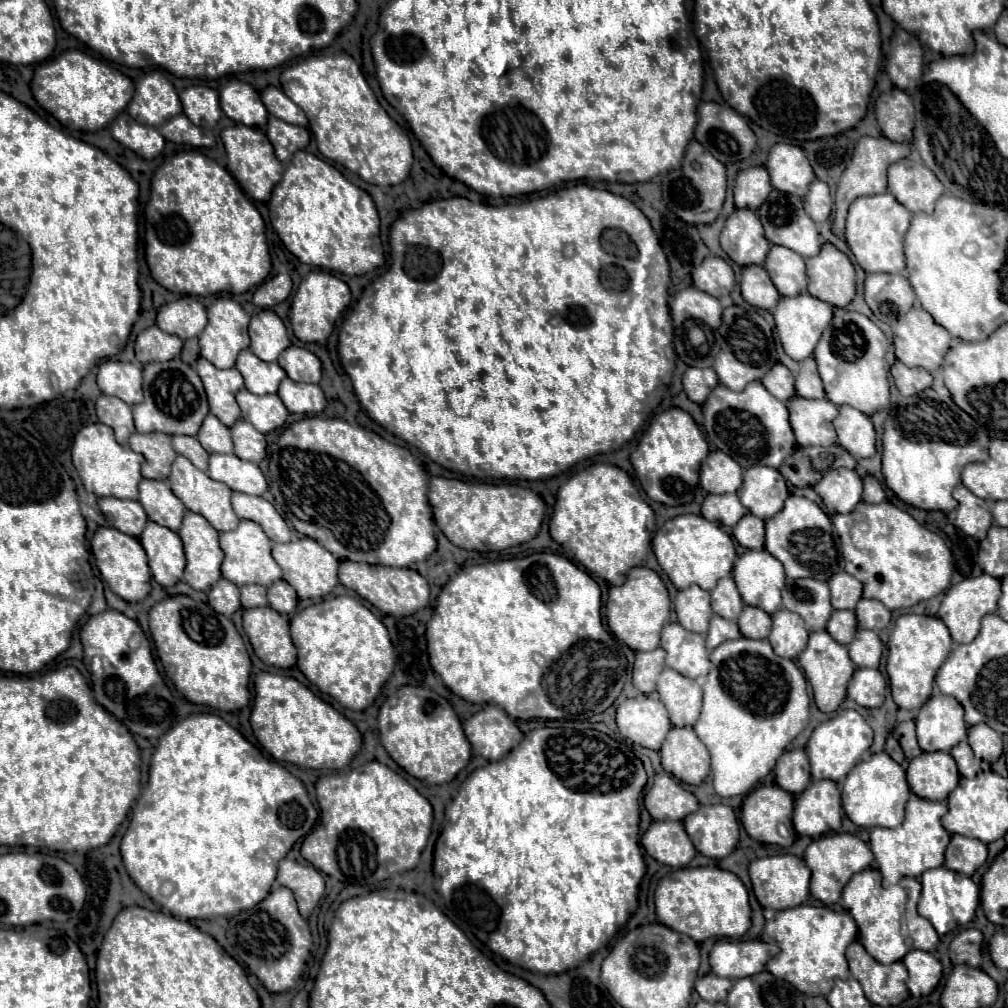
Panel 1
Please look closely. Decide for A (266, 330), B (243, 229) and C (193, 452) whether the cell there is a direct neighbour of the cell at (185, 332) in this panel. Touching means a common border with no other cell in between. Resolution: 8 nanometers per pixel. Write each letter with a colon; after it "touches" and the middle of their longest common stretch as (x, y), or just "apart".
A: apart
B: touches (189, 295)
C: apart

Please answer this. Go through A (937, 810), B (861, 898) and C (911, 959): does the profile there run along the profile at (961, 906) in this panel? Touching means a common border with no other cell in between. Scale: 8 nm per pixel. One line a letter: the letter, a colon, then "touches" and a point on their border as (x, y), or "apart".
A: touches (931, 869)
B: touches (921, 915)
C: apart

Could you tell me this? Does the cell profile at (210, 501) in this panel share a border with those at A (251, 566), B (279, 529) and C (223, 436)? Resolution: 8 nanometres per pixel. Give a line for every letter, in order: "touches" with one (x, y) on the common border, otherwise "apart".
A: touches (231, 529)
B: touches (234, 510)
C: apart

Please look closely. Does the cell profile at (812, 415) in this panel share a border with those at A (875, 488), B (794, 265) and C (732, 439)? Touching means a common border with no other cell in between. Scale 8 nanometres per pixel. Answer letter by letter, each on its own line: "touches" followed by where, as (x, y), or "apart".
A: apart
B: apart
C: touches (790, 424)

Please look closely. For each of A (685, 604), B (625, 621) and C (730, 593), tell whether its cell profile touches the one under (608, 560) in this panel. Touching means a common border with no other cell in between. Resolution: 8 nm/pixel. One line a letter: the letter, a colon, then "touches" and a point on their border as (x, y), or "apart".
A: apart
B: touches (626, 576)
C: apart

